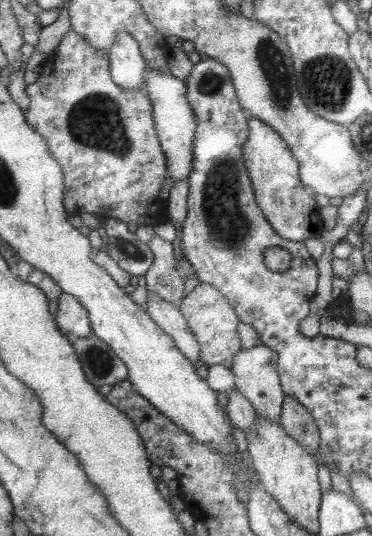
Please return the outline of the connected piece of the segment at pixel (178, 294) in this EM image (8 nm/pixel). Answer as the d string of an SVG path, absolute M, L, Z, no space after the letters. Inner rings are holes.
M155 235L146 244L153 253L153 263L145 274L146 293L153 293L174 305L179 304L183 299L185 279L175 268L171 242Z

